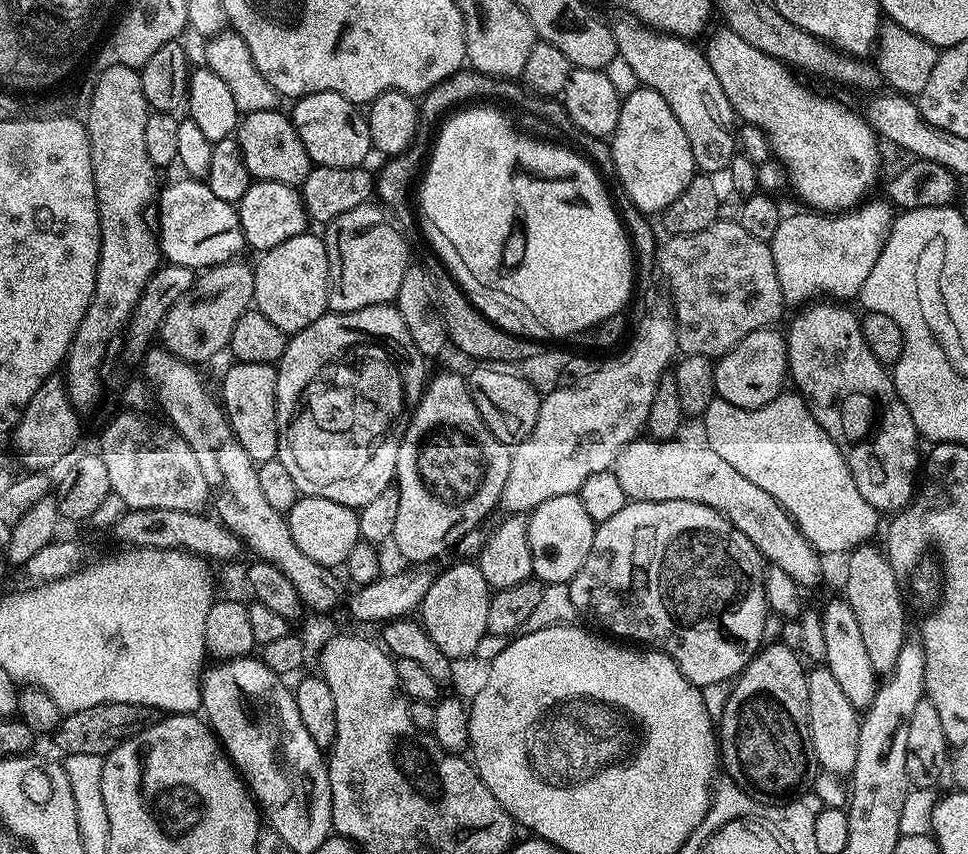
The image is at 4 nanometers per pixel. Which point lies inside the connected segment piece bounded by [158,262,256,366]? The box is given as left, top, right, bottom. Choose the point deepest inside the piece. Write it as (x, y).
(200, 325)

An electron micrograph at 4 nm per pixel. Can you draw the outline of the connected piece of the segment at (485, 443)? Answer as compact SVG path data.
M444 372L434 377L430 384L431 380L423 389L424 397L416 408L412 425L405 430L396 448L394 487L398 490L398 510L392 527L391 543L396 544L397 550L416 566L428 562L424 560L442 555L447 548L455 549L466 533L481 527L480 520L491 512L492 507L495 509L500 501L512 456L512 448L498 442L498 438L490 434L486 422L482 422L463 375Z

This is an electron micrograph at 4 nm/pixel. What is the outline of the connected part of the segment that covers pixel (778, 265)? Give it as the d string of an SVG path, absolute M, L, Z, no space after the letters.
M887 199L871 200L841 214L800 210L804 212L796 212L793 216L785 215L778 222L778 231L770 243L774 254L774 270L778 272L778 286L782 288L785 305L808 306L819 301L819 296L829 296L827 299L832 302L852 302L859 297L866 278L870 278L870 270L874 270L874 262L878 262L878 254L882 254L882 246L886 246L890 238L894 219L893 205Z

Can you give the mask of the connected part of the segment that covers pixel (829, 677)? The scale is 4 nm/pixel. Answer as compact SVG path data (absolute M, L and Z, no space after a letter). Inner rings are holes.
M816 666L808 672L808 725L812 735L812 749L816 763L825 773L837 778L851 777L858 762L858 734L861 713L846 699L846 694L838 687L834 674L826 666Z

